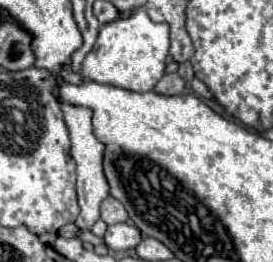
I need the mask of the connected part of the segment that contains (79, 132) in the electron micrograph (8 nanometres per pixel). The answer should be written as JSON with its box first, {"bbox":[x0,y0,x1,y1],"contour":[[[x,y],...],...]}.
{"bbox":[61,104,109,230],"contour":[[[61,104],[61,110],[65,114],[65,124],[69,128],[71,136],[71,158],[77,164],[77,198],[79,198],[79,216],[75,220],[75,226],[79,230],[89,230],[97,220],[99,220],[99,206],[101,202],[109,196],[109,184],[103,174],[103,144],[95,138],[93,126],[91,126],[91,110],[71,106],[71,104]]]}

